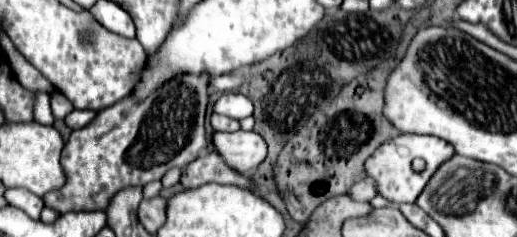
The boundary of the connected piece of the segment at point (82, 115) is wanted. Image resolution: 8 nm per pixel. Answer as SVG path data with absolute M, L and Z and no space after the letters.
M73 110L71 114L65 116L65 124L71 128L71 130L79 130L83 126L87 126L93 118L95 118L95 110Z

